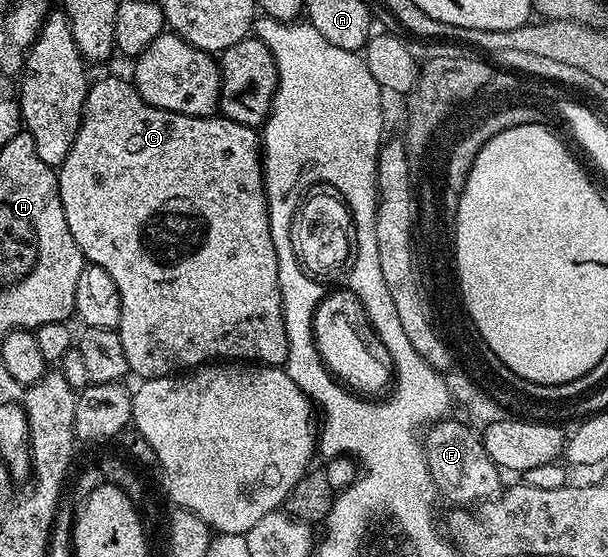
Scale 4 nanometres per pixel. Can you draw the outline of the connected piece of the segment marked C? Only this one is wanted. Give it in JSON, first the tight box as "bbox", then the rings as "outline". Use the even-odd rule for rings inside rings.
{"bbox":[57,78,288,379],"outline":[[[102,78],[99,82],[91,81],[86,92],[86,103],[82,109],[82,126],[76,132],[76,140],[72,144],[72,152],[64,160],[62,166],[57,167],[58,187],[60,188],[60,204],[64,204],[64,220],[68,220],[68,228],[72,232],[72,240],[80,248],[83,259],[91,266],[104,268],[112,280],[116,280],[116,288],[120,292],[120,304],[122,305],[122,315],[117,324],[117,332],[120,340],[124,344],[124,356],[128,356],[130,374],[139,379],[147,378],[168,378],[177,375],[179,372],[190,372],[200,366],[213,363],[215,360],[233,360],[238,364],[257,364],[260,366],[285,367],[288,360],[288,332],[284,324],[284,312],[282,311],[282,293],[280,292],[280,280],[278,279],[278,261],[276,260],[276,244],[272,244],[272,232],[270,231],[270,209],[266,203],[266,176],[262,169],[262,144],[260,134],[255,127],[245,126],[239,122],[234,122],[225,116],[207,116],[197,118],[187,114],[177,114],[171,110],[161,110],[152,104],[145,102],[138,89],[134,87],[133,81],[122,78]]]}

